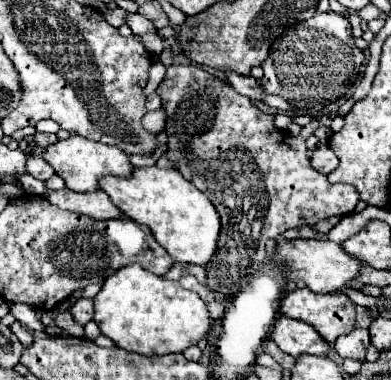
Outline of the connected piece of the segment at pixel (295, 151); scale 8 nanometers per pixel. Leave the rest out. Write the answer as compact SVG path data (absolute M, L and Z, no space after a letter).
M196 64L170 66L164 80L156 90L162 98L162 108L168 114L164 132L168 134L164 156L174 162L174 168L200 188L216 206L222 230L218 238L218 250L206 264L208 288L234 296L246 284L266 258L266 242L278 238L288 228L314 226L330 216L346 216L354 210L360 196L350 184L330 184L324 174L310 166L308 149L302 136L292 136L286 130L274 126L274 116L262 112L250 98L238 94L228 82L212 76Z

